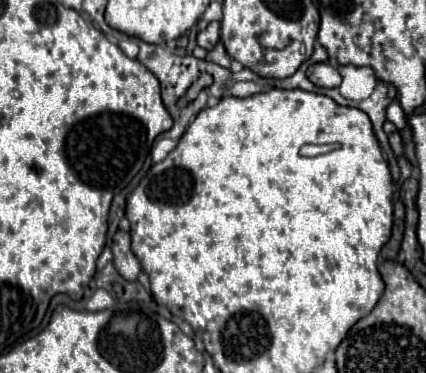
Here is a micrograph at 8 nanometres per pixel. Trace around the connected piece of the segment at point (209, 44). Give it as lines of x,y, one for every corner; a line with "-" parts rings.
212,21
204,31
198,33
198,45
210,51
220,39
220,21

